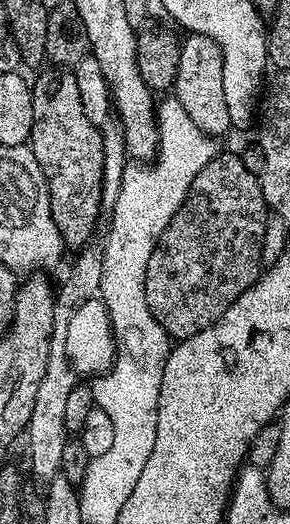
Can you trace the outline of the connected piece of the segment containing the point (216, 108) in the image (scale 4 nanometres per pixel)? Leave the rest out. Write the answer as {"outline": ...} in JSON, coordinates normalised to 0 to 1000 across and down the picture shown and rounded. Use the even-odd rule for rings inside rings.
{"outline":[[[645,65],[617,86],[617,116],[610,118],[610,149],[597,162],[597,183],[638,202],[638,218],[693,240],[714,260],[766,263],[779,252],[800,250],[790,233],[790,210],[776,202],[776,164],[762,164],[762,126],[769,105],[762,88],[717,69]]]}

